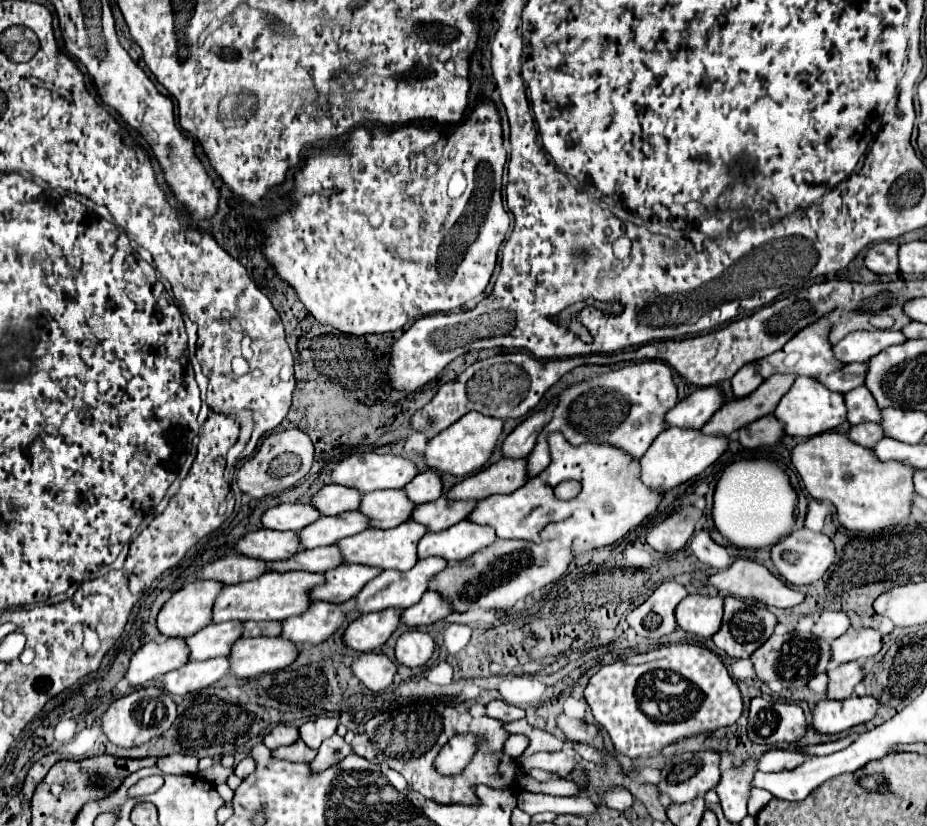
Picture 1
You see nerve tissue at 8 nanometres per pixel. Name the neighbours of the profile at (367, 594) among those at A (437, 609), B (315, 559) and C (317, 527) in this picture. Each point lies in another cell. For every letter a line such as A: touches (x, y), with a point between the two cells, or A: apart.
A: touches (415, 602)
B: apart
C: apart

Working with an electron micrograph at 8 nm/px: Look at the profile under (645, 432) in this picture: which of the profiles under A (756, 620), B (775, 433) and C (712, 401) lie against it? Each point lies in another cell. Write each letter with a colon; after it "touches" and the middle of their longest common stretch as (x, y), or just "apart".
A: apart
B: apart
C: touches (667, 411)

